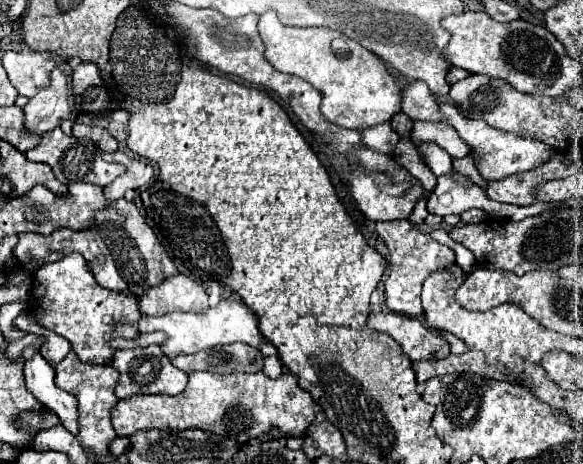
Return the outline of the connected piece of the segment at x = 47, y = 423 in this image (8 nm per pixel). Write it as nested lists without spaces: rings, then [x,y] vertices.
[[[32,410],[32,412],[22,412],[16,418],[16,426],[20,432],[30,432],[32,436],[36,436],[42,430],[54,428],[58,426],[60,420],[54,412],[50,410]]]

